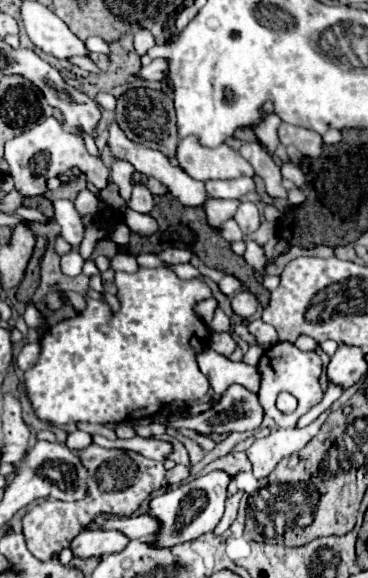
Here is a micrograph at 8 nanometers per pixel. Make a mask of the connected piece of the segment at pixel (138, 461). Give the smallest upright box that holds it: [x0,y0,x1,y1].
[24,444,166,560]

